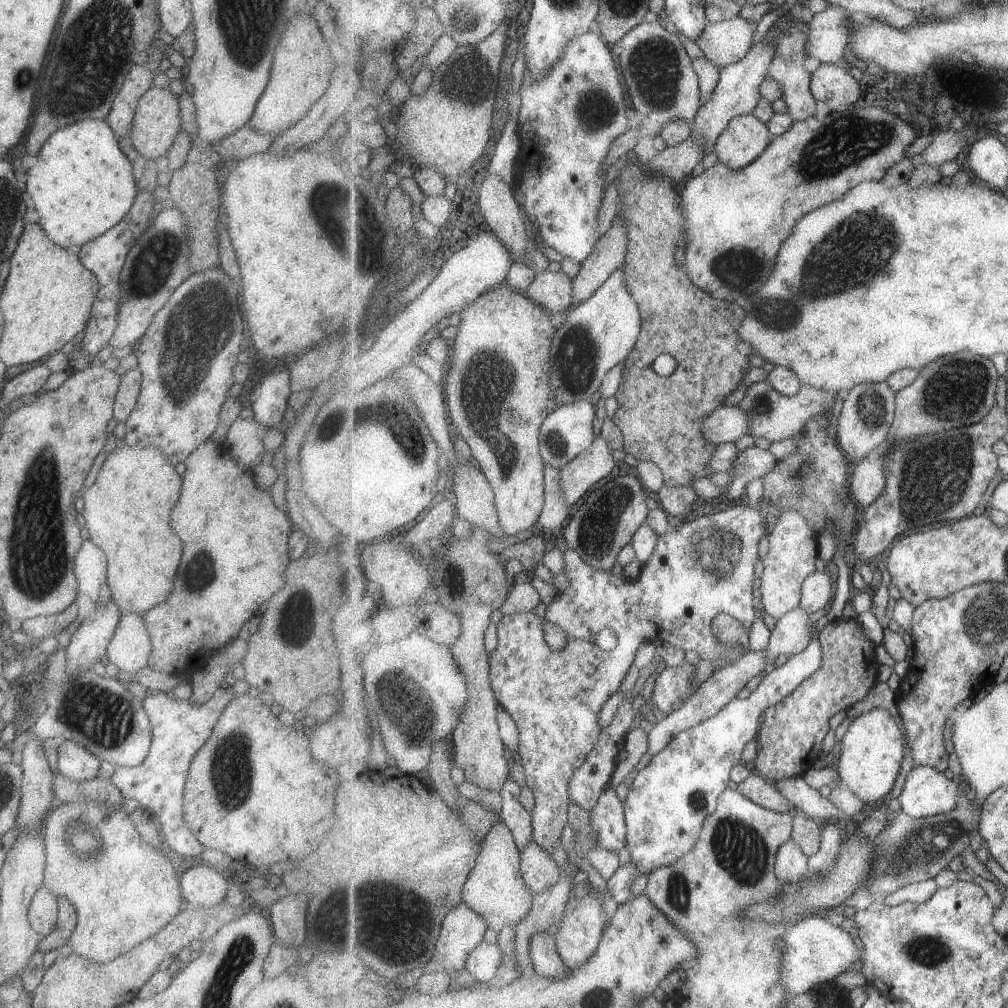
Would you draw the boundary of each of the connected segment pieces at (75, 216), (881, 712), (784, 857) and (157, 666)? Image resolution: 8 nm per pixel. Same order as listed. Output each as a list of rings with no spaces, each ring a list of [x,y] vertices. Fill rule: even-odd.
[[[83,119],[65,128],[57,129],[42,144],[35,160],[25,170],[25,192],[33,200],[33,208],[39,215],[39,226],[47,233],[49,240],[70,253],[78,253],[87,241],[102,235],[117,224],[131,208],[136,197],[138,184],[132,175],[129,159],[118,145],[115,133],[105,119]]]
[[[874,708],[850,722],[847,734],[841,740],[838,758],[839,776],[866,803],[880,804],[890,796],[898,780],[906,751],[906,734],[897,719],[886,708]]]
[[[789,839],[778,852],[776,875],[784,885],[799,883],[808,872],[809,857],[793,839]]]
[[[209,438],[195,448],[184,462],[187,468],[185,468],[185,474],[183,474],[181,496],[179,496],[177,506],[175,506],[173,512],[171,512],[171,518],[169,518],[169,522],[171,522],[175,534],[177,534],[179,540],[183,542],[183,554],[181,554],[181,562],[179,562],[179,568],[177,568],[177,574],[175,574],[173,592],[171,592],[171,596],[167,598],[165,604],[154,606],[141,615],[144,618],[144,623],[146,624],[146,629],[150,641],[152,642],[152,651],[146,662],[147,667],[160,673],[176,676],[178,673],[192,674],[197,669],[203,667],[211,655],[215,652],[219,652],[221,648],[225,647],[230,641],[233,641],[237,637],[237,632],[239,632],[243,623],[249,620],[249,618],[258,615],[257,608],[259,608],[263,602],[267,602],[283,584],[285,584],[284,574],[291,559],[288,556],[288,536],[291,528],[293,528],[286,513],[279,512],[279,510],[273,506],[270,493],[267,494],[263,488],[255,484],[252,471],[248,467],[235,462],[224,448],[223,444],[219,444],[217,441]]]

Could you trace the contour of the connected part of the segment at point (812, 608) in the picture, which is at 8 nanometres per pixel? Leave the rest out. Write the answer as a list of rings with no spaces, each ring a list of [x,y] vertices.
[[[824,571],[812,572],[802,586],[802,604],[809,614],[825,608],[833,599],[836,588],[833,587],[830,574]]]

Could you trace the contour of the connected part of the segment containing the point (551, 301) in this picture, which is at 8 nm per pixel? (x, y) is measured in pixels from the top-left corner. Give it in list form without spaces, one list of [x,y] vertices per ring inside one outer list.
[[[547,269],[536,274],[525,294],[547,310],[559,313],[574,301],[573,279],[561,271]]]

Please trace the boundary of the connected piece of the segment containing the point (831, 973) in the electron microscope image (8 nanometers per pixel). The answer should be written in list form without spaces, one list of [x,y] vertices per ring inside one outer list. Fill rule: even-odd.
[[[819,914],[803,918],[789,927],[783,953],[782,981],[788,990],[788,1000],[817,986],[835,982],[839,975],[847,972],[853,962],[861,960],[862,946],[858,938],[853,938],[840,925],[833,925]]]

